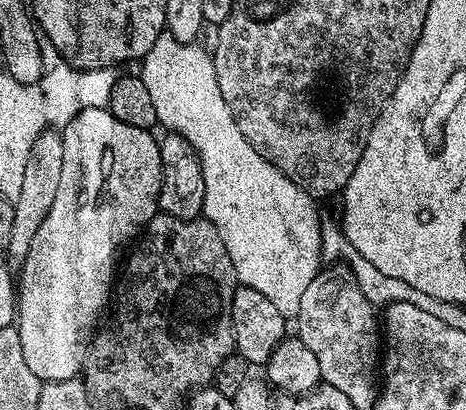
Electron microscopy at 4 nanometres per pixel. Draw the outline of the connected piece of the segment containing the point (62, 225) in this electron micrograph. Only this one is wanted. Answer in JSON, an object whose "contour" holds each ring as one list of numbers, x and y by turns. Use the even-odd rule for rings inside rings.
{"contour":[[88,108,84,112,80,112,68,125,61,127,60,133,64,140,64,169,60,175,60,189,56,192,56,200,53,201,48,216,44,216,44,222,36,231,36,238,32,240,32,248,28,252,28,256,16,274,16,325,20,332,20,348,24,350,24,361,28,363,28,368,32,368,32,372,36,372,36,376,44,384,76,378,83,373,86,365,86,352,90,349,90,340,94,337,96,327,112,298,112,287,116,282,114,261,117,260,122,245,130,241,133,243,145,230,148,223,154,219,155,214,159,213,158,197,162,183,159,139,153,138,153,133,150,130,132,128,132,124,124,124,124,120,116,120,116,116,112,116,109,109]]}

